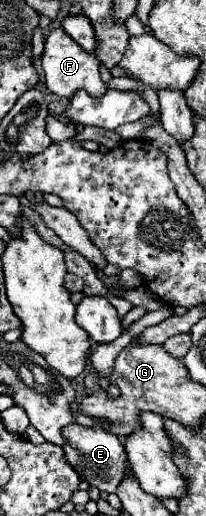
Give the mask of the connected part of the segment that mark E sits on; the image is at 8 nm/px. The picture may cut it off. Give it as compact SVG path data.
M78 423L64 427L64 437L68 437L68 445L62 447L64 459L68 459L80 479L98 487L102 493L114 493L126 473L126 451L122 441L102 427L82 427Z

